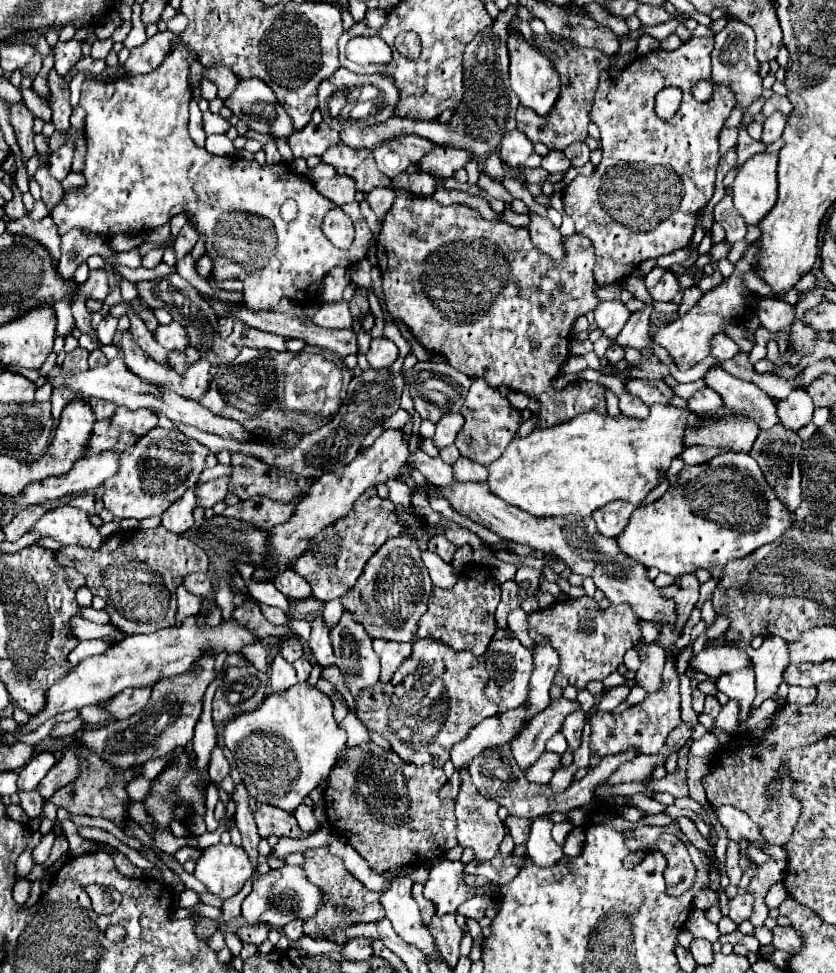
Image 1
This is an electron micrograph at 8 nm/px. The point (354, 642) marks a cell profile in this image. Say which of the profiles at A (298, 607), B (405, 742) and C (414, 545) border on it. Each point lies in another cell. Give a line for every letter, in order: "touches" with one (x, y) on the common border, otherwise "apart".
A: apart
B: touches (366, 688)
C: touches (359, 624)

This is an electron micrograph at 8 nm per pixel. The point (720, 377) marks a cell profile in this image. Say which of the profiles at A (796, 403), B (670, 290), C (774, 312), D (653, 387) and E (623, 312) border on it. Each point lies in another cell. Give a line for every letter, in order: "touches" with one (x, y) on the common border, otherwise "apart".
A: touches (777, 413)
B: apart
C: apart
D: apart
E: apart

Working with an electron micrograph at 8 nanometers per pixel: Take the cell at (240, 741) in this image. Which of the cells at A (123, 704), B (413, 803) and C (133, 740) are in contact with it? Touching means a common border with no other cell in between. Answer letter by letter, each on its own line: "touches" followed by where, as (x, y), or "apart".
A: apart
B: touches (330, 771)
C: apart

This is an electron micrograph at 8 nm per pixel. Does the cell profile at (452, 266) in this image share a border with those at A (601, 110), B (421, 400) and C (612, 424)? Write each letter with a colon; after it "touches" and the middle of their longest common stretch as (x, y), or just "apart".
A: touches (594, 254)
B: touches (456, 368)
C: touches (572, 417)

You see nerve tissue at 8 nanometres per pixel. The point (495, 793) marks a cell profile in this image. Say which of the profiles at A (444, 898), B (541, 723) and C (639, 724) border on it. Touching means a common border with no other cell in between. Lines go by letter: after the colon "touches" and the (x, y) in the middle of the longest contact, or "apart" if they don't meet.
A: apart
B: touches (516, 760)
C: touches (622, 753)

